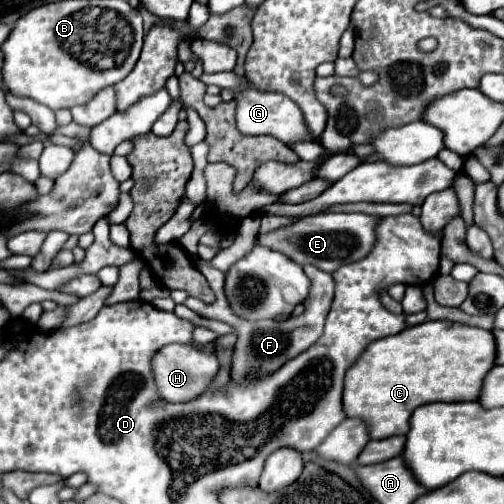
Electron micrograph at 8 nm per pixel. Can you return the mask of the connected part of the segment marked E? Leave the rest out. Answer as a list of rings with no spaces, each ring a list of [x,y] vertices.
[[[318,213],[318,215],[306,215],[298,217],[290,225],[284,225],[280,229],[274,229],[270,233],[258,235],[256,243],[274,251],[284,253],[298,265],[314,265],[326,273],[332,273],[340,265],[354,263],[362,257],[366,257],[376,241],[374,227],[378,223],[378,217],[366,215],[366,213]]]

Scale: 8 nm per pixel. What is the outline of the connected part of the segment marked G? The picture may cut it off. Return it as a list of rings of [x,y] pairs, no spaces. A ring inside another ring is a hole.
[[[246,81],[246,85],[240,91],[236,91],[234,101],[236,101],[236,127],[242,135],[272,135],[286,145],[302,139],[314,141],[314,137],[310,137],[304,125],[298,105],[290,101],[286,95],[280,95],[274,91],[262,91],[254,87],[250,81]]]

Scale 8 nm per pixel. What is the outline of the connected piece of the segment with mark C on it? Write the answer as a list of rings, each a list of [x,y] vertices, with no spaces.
[[[426,321],[422,325],[406,327],[398,335],[372,341],[366,347],[366,351],[354,361],[354,365],[348,367],[344,377],[344,395],[342,395],[344,413],[346,417],[362,419],[368,425],[370,439],[406,435],[408,419],[412,411],[420,405],[432,401],[450,401],[450,397],[458,397],[458,401],[476,401],[482,377],[490,371],[492,365],[494,365],[492,331],[452,321]]]

